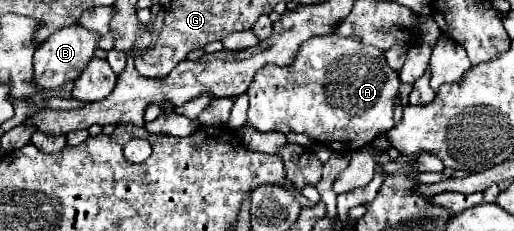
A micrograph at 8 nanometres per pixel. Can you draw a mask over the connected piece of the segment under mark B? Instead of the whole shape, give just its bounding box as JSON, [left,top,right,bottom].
[33,24,97,90]

